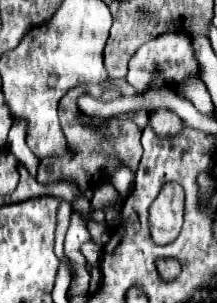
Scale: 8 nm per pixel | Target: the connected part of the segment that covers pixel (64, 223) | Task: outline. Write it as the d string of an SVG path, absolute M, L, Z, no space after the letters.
M64 200L58 208L58 228L56 228L56 256L64 260L64 236L70 226L70 216L72 216L72 206Z

